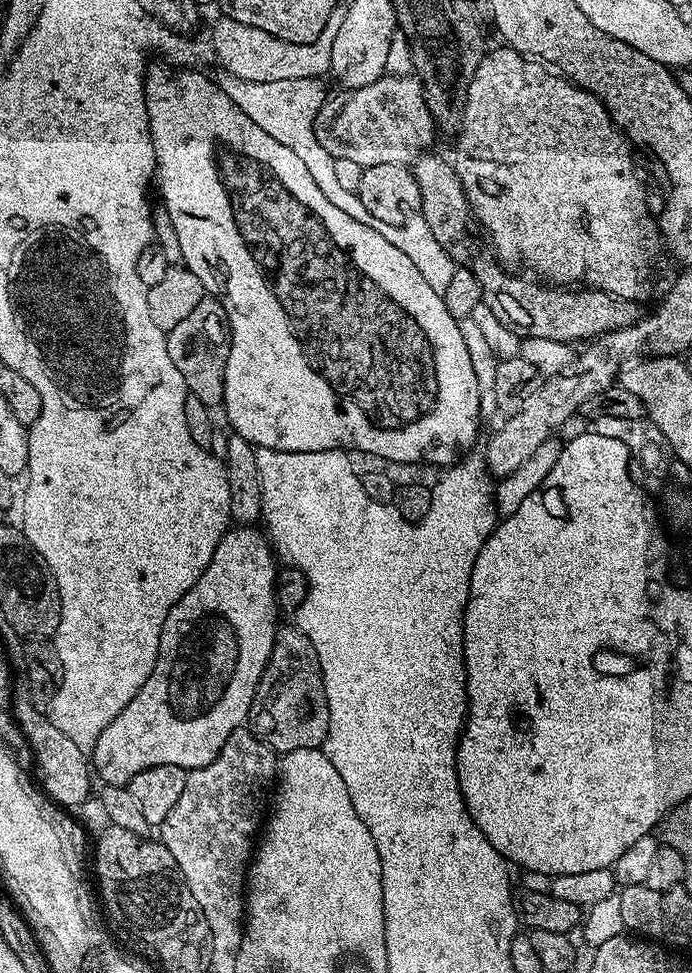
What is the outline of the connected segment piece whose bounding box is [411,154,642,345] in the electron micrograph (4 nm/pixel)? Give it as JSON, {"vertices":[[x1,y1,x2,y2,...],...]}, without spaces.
{"vertices":[[421,154,411,165,420,187,419,215,426,226,430,226,435,240,440,243,442,250,446,250,446,254,450,254,453,262,474,274,481,287,482,303,494,310,498,322,502,322,506,330,521,338,551,338,553,342,575,345,576,340,592,340,595,336,604,338,609,332,629,328,642,319,642,304,639,300,618,298,609,292,587,286,573,290,568,286,549,286,535,279,523,280,520,274,513,274,501,267,485,241,476,237,478,225,455,167,449,161,447,164,442,157,432,155]]}

